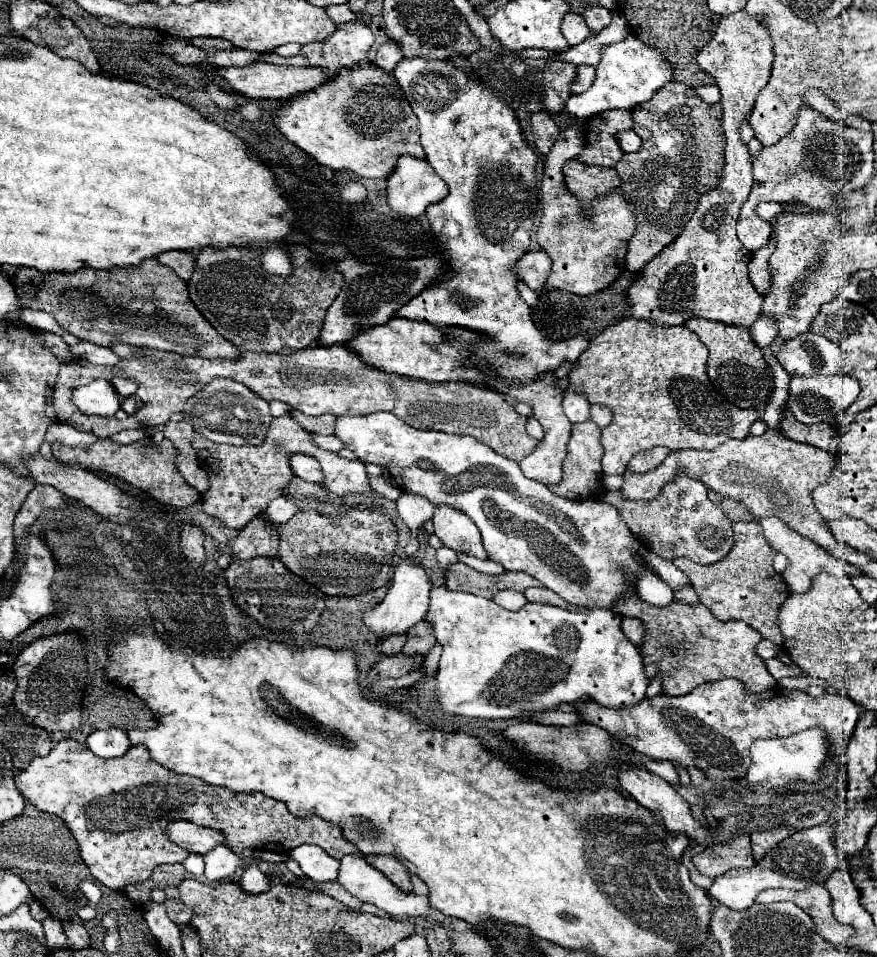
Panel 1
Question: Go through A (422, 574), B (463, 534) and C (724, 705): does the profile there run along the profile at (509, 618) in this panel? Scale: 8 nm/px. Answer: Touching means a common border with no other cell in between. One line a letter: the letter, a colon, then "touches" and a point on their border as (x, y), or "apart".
A: touches (429, 602)
B: apart
C: touches (607, 705)

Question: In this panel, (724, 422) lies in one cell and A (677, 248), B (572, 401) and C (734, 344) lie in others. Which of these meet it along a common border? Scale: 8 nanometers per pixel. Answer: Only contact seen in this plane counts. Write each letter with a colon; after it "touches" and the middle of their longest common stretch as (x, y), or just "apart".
A: touches (657, 323)
B: touches (580, 394)
C: touches (708, 374)

